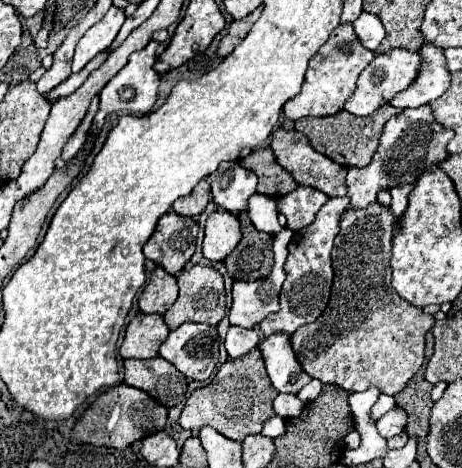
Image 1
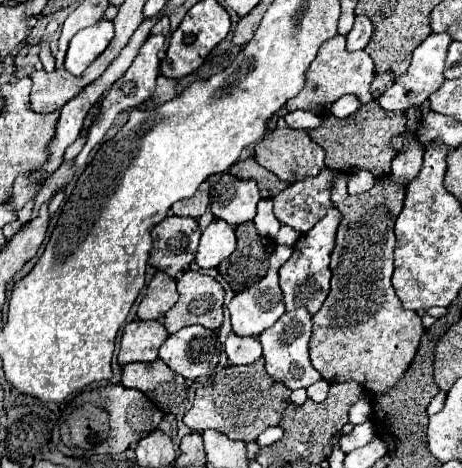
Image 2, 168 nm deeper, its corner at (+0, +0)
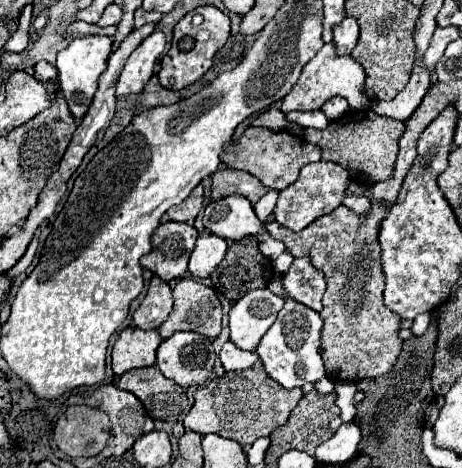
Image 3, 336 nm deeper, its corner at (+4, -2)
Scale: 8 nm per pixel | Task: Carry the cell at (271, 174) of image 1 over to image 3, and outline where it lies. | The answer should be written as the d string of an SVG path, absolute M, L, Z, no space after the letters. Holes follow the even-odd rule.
M221 168L213 174L213 186L211 186L211 196L213 200L225 198L229 194L241 194L245 196L251 204L257 204L261 196L265 196L269 188L261 184L253 174L243 172L243 170L231 170L231 168Z

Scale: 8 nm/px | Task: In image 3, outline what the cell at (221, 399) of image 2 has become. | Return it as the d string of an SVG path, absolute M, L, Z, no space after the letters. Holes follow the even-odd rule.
M261 360L253 364L253 368L225 372L217 376L209 384L201 386L195 392L195 404L183 420L185 430L193 430L199 434L219 434L223 438L235 440L241 446L251 446L257 438L269 436L277 426L285 424L291 410L297 406L303 396L301 388L285 390L263 370Z

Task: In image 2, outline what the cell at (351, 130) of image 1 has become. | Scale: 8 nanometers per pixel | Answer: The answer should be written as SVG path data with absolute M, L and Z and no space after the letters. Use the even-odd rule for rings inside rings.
M371 102L369 106L361 106L349 118L325 116L319 128L307 130L313 142L317 142L325 152L325 166L339 170L349 176L349 172L369 170L375 178L385 178L391 170L391 160L397 156L397 150L391 144L393 136L399 136L405 130L405 112L389 112Z

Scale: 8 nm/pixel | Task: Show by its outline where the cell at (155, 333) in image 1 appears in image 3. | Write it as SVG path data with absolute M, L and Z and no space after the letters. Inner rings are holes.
M137 326L125 328L113 346L113 372L121 376L133 368L153 366L161 342L163 338L157 330L141 330Z

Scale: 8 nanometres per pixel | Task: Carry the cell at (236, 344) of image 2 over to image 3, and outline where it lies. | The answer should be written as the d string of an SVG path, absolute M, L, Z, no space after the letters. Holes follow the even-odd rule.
M229 340L223 344L223 348L219 352L219 360L225 370L245 370L245 368L253 366L253 362L257 360L257 354L249 352L249 350L241 350Z

